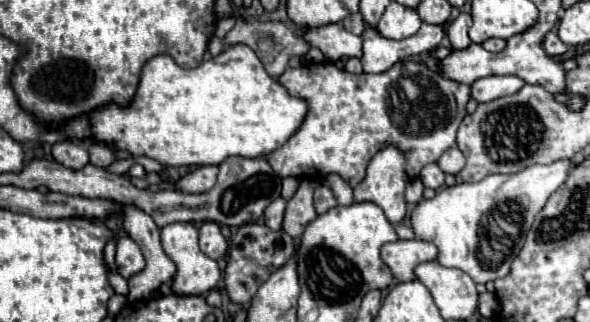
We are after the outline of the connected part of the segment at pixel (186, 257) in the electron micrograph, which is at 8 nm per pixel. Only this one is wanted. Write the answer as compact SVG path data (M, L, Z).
M171 223L161 229L163 251L177 265L177 275L173 279L173 291L179 295L205 295L207 291L215 289L221 277L217 261L201 253L197 239L199 239L199 231L193 227L193 223Z

